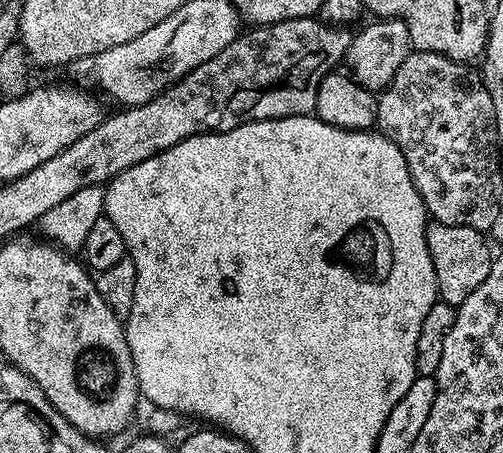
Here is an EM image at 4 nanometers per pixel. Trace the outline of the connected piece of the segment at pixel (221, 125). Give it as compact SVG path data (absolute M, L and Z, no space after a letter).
M316 17L266 23L248 30L179 84L180 103L193 119L193 132L219 133L243 123L313 114L318 85L345 62L353 36L349 28L331 27Z

